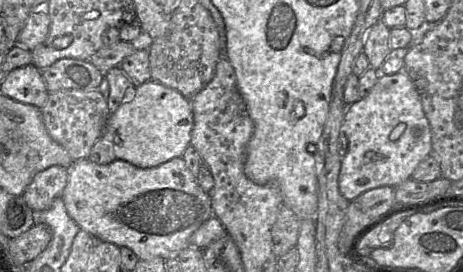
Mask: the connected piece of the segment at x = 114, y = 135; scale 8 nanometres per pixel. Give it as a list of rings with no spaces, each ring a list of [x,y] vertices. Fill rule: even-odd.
[[[148,80],[135,88],[132,98],[125,94],[124,102],[108,116],[102,136],[112,143],[116,159],[146,169],[181,157],[190,145],[192,128],[190,99],[172,88]]]

